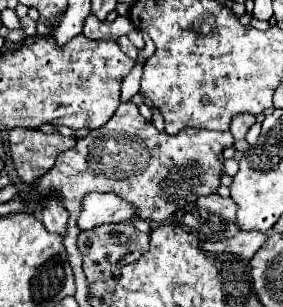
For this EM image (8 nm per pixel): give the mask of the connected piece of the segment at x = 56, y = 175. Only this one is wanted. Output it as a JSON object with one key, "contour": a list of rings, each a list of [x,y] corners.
{"contour":[[[122,103],[104,127],[92,129],[86,137],[78,139],[74,149],[60,153],[54,167],[34,183],[30,195],[36,201],[48,199],[50,195],[62,197],[62,205],[70,213],[64,247],[68,251],[72,271],[78,273],[82,271],[82,255],[76,247],[80,229],[74,227],[86,193],[114,193],[134,205],[136,217],[156,223],[166,221],[178,209],[196,201],[196,197],[210,195],[218,189],[224,163],[222,151],[232,147],[232,143],[234,137],[230,131],[220,133],[186,127],[178,135],[160,133],[154,125],[146,123],[134,103]]]}

